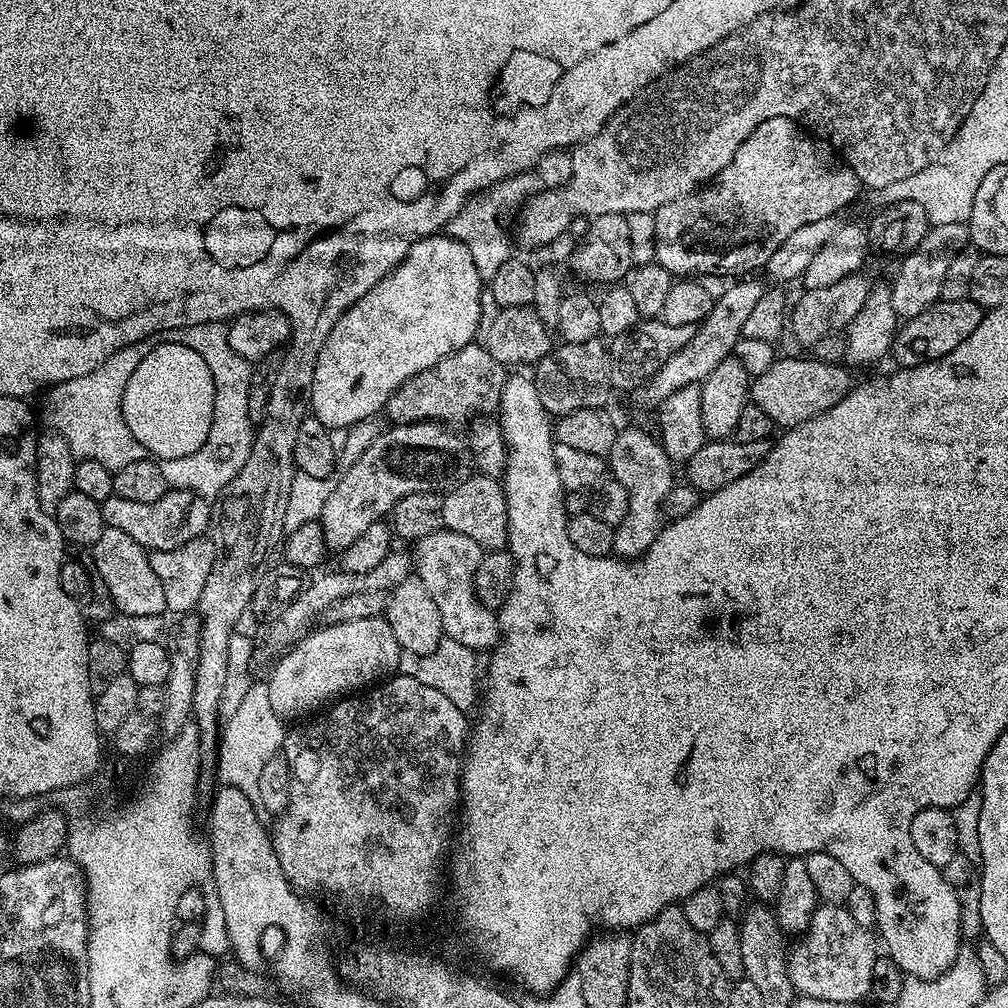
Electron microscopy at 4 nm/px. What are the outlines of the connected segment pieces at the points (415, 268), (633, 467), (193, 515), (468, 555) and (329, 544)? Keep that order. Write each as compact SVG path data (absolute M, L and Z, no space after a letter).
M437 234L435 236L428 236L425 240L420 240L410 250L410 254L406 254L403 262L395 270L389 272L386 278L382 278L382 282L378 282L378 286L374 286L374 290L362 294L362 298L358 298L358 302L354 302L354 306L350 306L350 310L346 310L346 314L342 314L342 318L338 318L334 330L330 330L330 334L318 354L318 362L314 366L311 415L316 416L318 422L322 422L324 428L329 430L337 430L336 428L347 430L354 427L356 423L373 419L377 414L383 413L390 394L394 394L394 390L398 390L398 386L402 386L402 382L406 382L414 374L434 366L434 362L438 362L458 350L462 350L467 344L473 343L477 339L480 296L485 289L482 278L478 274L478 266L474 266L474 258L470 258L470 250L466 250L466 246L462 241L456 240L453 236L447 234Z
M621 427L616 433L616 441L606 457L607 467L610 469L611 479L622 482L626 486L628 495L628 509L626 518L615 525L612 552L620 558L643 557L662 527L662 509L666 494L670 494L674 477L674 465L664 453L659 439L640 428Z
M187 488L169 490L158 502L139 504L119 500L114 495L101 504L102 518L105 525L114 530L122 530L134 538L144 548L152 552L162 550L178 550L178 546L186 546L194 538L205 535L212 521L212 509L205 497L193 494Z
M447 530L426 534L426 538L415 541L414 548L415 575L422 586L426 586L426 594L434 598L438 614L442 614L445 637L454 642L462 642L462 646L477 654L495 649L501 637L497 613L482 606L474 594L474 574L478 570L478 562L482 562L485 549L480 548L478 542Z
M435 422L427 424L397 424L383 429L380 436L374 438L370 446L366 447L358 459L349 463L339 473L340 481L331 485L329 497L322 506L319 522L324 531L324 547L343 553L355 540L362 538L365 530L370 530L372 524L381 523L382 518L391 513L392 508L402 498L410 494L443 494L457 488L466 477L473 475L472 452L468 449L463 435L455 436L455 431L449 430L445 425Z

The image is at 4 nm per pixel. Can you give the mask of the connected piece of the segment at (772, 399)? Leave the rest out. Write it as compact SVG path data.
M799 356L777 358L770 370L766 370L766 374L751 381L750 400L751 403L762 406L766 414L770 414L773 425L780 427L781 424L781 429L787 430L828 412L830 406L842 402L844 395L854 387L851 374L853 375L843 363L827 364L815 358Z

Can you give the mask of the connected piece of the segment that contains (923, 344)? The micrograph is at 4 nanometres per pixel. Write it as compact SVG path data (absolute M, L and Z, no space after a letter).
M971 298L967 300L959 300L958 302L950 302L949 304L943 302L937 302L931 304L929 308L926 310L922 310L922 314L918 314L914 318L910 318L909 320L903 321L896 329L896 337L894 338L894 342L892 343L892 351L890 353L891 359L896 359L895 362L899 367L902 368L913 368L914 366L918 366L919 364L925 364L926 362L930 362L931 360L937 360L938 358L942 358L946 354L950 354L950 350L954 350L954 346L962 346L962 342L966 342L966 338L970 338L970 334L974 334L974 330L978 330L978 322L982 322L982 318L984 317L985 309L981 308L980 305L975 304Z

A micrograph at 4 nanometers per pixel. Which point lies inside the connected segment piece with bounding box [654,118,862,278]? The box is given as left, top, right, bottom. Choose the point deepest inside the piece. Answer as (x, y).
(782, 178)

